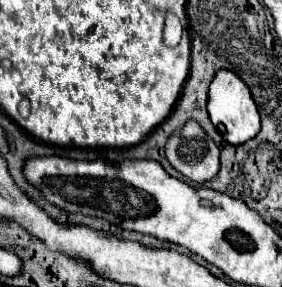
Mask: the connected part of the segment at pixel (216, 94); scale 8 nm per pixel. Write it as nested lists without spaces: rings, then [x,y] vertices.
[[[217,71],[211,87],[209,87],[209,97],[207,97],[207,113],[211,117],[211,123],[225,125],[225,141],[231,145],[243,145],[245,141],[253,139],[259,133],[259,111],[255,101],[251,99],[249,87],[231,71]]]

